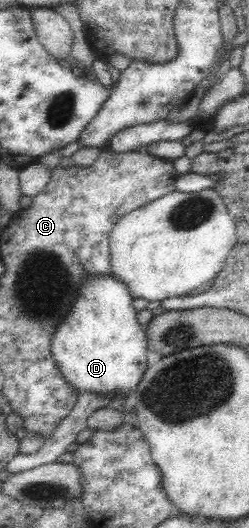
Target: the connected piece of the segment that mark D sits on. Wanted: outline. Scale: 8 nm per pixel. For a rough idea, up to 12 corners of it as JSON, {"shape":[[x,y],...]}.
{"shape":[[89,276],[51,338],[78,394],[129,396],[149,366],[129,289]]}

